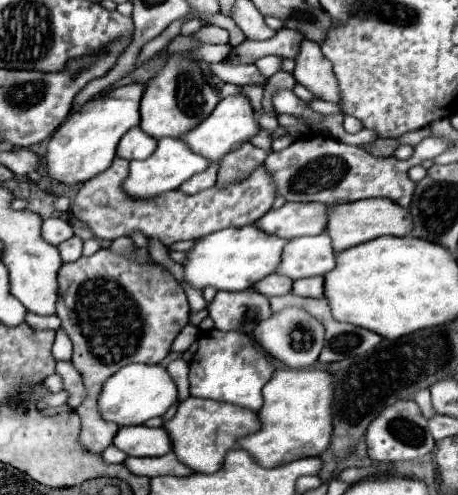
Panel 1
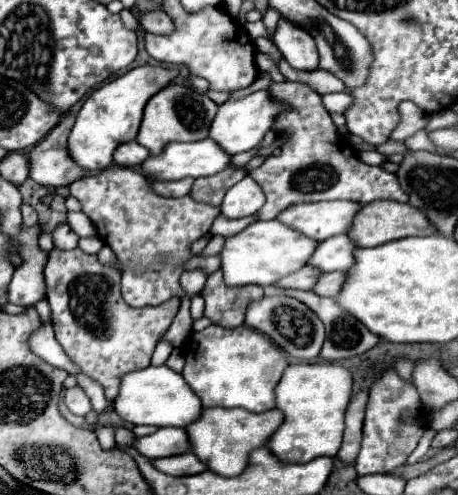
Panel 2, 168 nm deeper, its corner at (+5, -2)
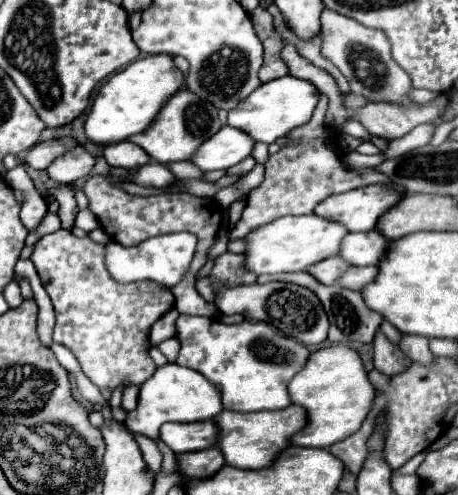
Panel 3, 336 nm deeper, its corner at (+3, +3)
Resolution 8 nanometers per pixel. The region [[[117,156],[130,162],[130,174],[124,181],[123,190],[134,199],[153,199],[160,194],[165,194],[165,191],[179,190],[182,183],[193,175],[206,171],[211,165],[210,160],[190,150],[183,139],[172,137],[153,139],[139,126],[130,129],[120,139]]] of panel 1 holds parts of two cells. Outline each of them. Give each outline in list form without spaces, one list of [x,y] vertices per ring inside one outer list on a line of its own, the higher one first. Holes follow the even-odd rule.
[[[139,126],[128,131],[117,146],[117,156],[127,159],[129,162],[135,160],[146,160],[156,150],[157,139],[153,139]]]
[[[163,137],[157,140],[156,150],[148,159],[130,162],[130,174],[124,181],[123,190],[134,199],[153,199],[160,194],[165,194],[165,191],[179,190],[182,183],[193,175],[206,171],[210,165],[210,160],[190,150],[183,139]]]

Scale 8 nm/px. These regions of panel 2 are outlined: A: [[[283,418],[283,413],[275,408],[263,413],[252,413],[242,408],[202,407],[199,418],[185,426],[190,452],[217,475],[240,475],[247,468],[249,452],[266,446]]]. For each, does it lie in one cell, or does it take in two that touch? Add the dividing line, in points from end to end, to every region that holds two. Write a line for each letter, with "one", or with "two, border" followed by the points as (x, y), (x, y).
A: one

